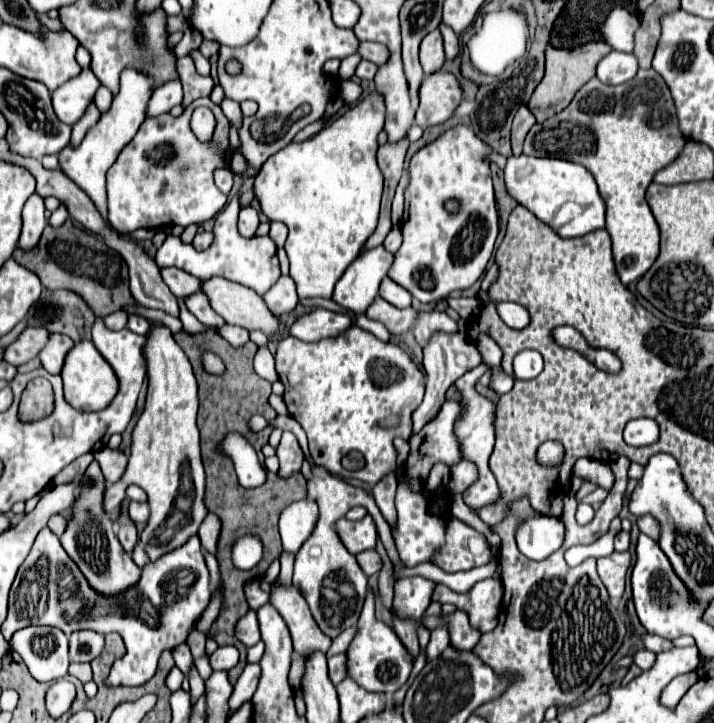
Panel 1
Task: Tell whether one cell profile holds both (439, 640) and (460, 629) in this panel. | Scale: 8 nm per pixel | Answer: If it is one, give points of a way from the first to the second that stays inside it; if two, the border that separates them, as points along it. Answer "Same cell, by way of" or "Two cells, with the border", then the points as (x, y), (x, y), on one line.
Two cells, with the border (431, 630), (435, 630), (438, 626), (442, 626), (442, 624), (445, 624), (448, 629), (448, 634), (450, 635), (450, 646)

